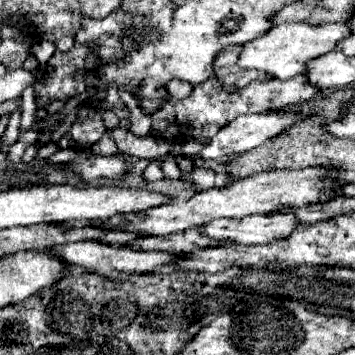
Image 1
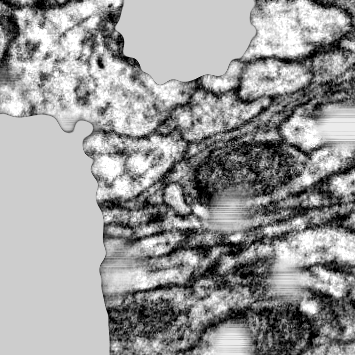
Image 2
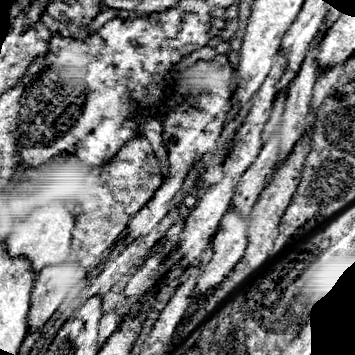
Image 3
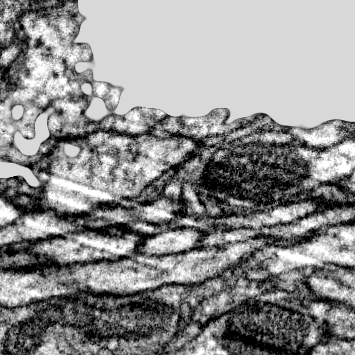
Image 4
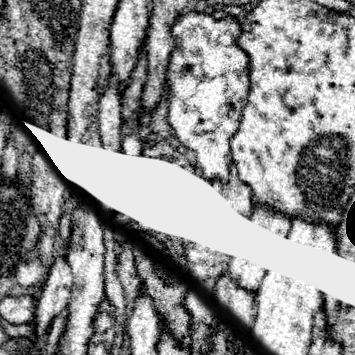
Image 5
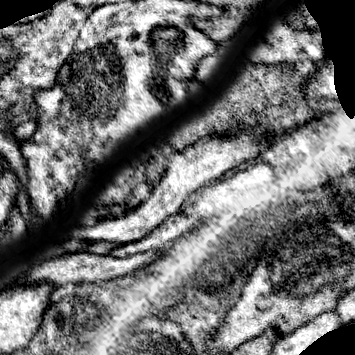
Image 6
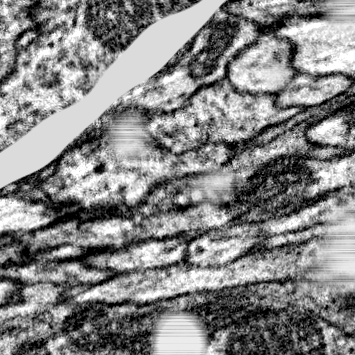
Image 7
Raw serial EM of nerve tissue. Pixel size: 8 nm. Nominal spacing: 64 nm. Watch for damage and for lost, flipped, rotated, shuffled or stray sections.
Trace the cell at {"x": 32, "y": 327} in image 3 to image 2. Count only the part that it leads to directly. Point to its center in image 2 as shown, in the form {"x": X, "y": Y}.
{"x": 262, "y": 78}

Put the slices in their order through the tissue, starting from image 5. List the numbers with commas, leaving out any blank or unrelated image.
5, 2, 4, 7, 3, 6, 1

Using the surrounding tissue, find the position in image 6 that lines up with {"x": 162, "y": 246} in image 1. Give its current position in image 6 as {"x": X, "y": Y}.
{"x": 164, "y": 239}

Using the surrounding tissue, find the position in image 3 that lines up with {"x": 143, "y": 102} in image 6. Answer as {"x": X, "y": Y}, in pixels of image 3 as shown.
{"x": 70, "y": 144}

